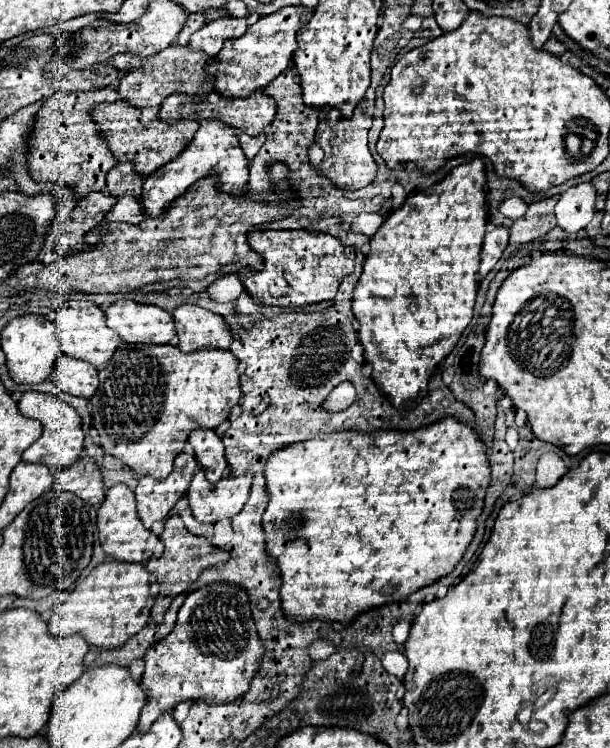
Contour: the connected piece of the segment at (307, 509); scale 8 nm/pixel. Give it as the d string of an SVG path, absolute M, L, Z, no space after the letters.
M446 418L434 422L432 426L424 426L412 432L376 432L376 434L356 434L354 430L346 432L332 432L332 434L318 434L308 442L290 444L278 452L274 452L264 468L266 476L266 492L268 492L268 508L264 512L264 532L266 532L266 552L278 564L278 574L282 580L280 586L280 600L282 612L292 622L308 622L308 620L322 620L322 622L340 622L350 624L360 614L372 608L380 608L384 604L402 602L412 592L434 584L436 580L444 578L454 570L454 566L462 560L466 548L470 546L476 534L476 522L484 508L484 494L490 484L490 466L486 456L486 446L482 444L480 436L474 430L468 430L462 422L454 422L454 418Z

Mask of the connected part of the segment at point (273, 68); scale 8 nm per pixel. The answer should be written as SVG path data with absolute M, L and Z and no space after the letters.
M290 6L278 10L270 16L262 16L252 24L244 36L224 42L224 48L214 58L214 66L208 68L208 74L214 76L214 90L228 98L246 98L256 90L262 90L278 74L282 74L296 50L298 30L312 18L312 10L304 6Z

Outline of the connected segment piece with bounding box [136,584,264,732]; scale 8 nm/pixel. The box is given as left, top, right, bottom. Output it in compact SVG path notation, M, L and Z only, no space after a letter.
M210 584L188 594L178 612L174 630L164 638L164 642L156 642L156 646L152 646L144 656L146 670L140 686L146 694L146 704L136 730L148 732L164 712L174 710L180 702L236 702L248 692L262 654L264 648L244 590L236 590L236 586Z

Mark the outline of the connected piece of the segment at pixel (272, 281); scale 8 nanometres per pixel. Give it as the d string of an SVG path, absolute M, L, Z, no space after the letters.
M252 230L248 244L264 260L264 268L242 278L244 290L262 306L304 308L322 300L332 300L340 282L354 272L354 250L342 246L330 234L312 234L306 230Z

